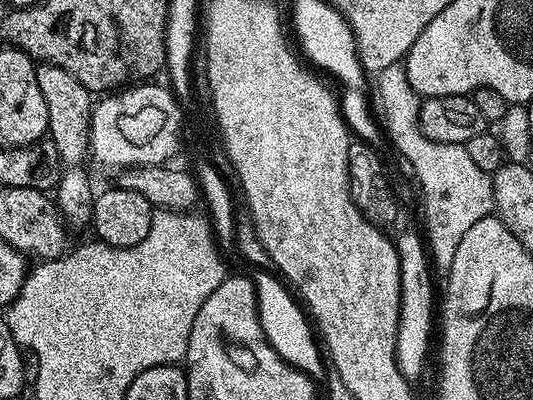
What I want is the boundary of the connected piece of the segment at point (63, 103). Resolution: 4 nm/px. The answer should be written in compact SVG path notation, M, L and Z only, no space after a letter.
M50 62L37 64L36 81L48 108L47 132L57 149L63 168L71 170L85 168L85 159L90 155L90 117L94 106L91 90L84 87L70 72Z

